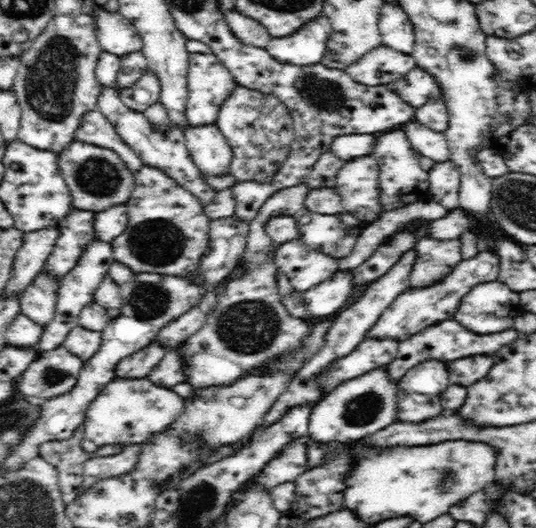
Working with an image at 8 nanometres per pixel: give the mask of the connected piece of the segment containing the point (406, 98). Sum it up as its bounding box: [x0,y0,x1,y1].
[388,66,445,110]

